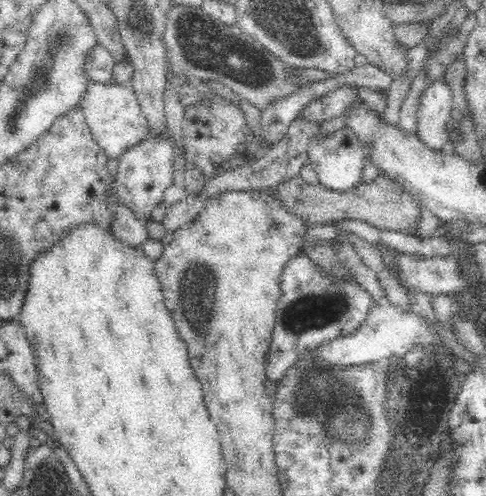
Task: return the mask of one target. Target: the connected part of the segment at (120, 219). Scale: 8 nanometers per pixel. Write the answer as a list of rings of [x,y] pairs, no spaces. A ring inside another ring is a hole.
[[[119,202],[113,208],[115,219],[111,224],[111,232],[118,237],[124,245],[132,248],[142,249],[142,244],[150,238],[146,226],[147,221],[139,219],[124,203]]]

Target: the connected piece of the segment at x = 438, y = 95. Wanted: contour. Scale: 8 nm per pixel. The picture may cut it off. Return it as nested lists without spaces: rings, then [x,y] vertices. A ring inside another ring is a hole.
[[[444,79],[430,82],[418,99],[414,135],[434,152],[450,147],[448,124],[451,120],[452,91]]]

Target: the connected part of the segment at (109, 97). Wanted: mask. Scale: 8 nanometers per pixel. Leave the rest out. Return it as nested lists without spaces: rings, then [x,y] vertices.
[[[92,82],[82,95],[79,106],[91,128],[94,140],[110,159],[118,160],[122,152],[126,152],[130,147],[144,140],[149,133],[148,121],[141,111],[140,103],[131,85]]]

